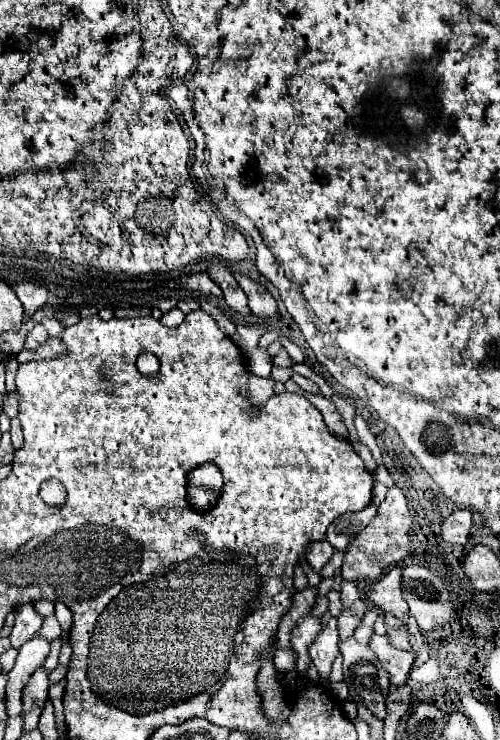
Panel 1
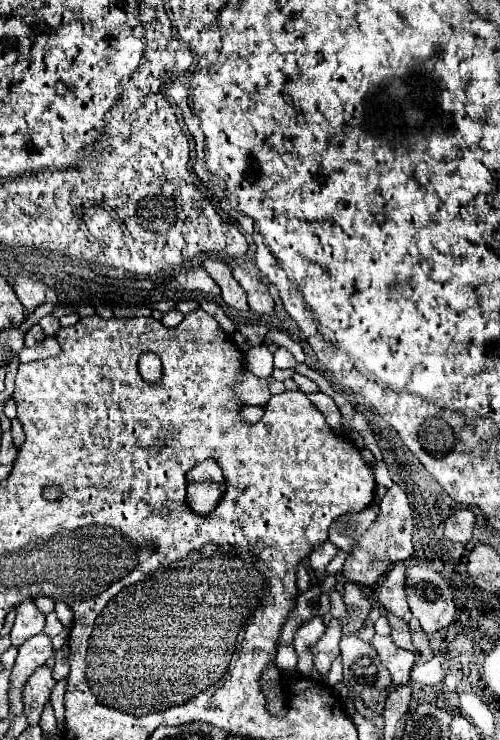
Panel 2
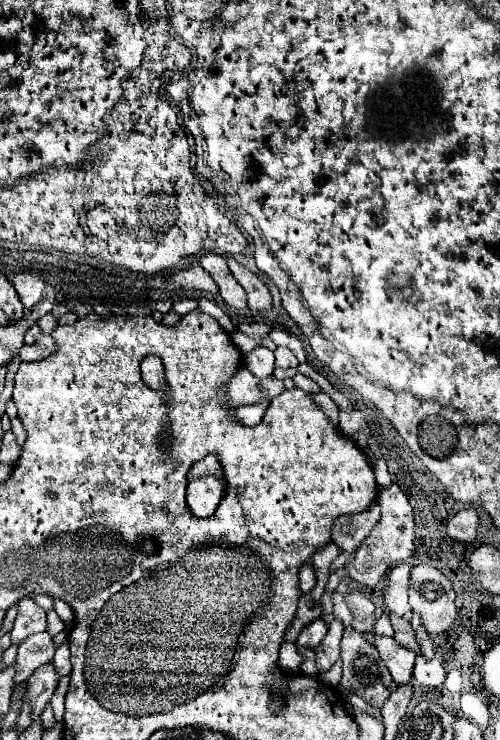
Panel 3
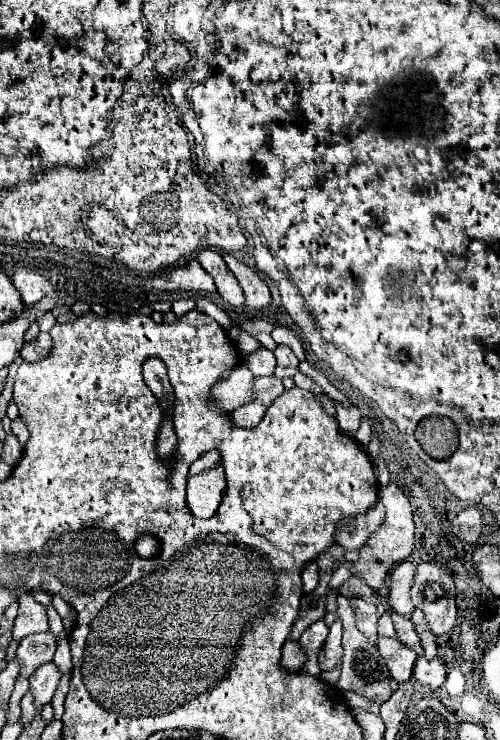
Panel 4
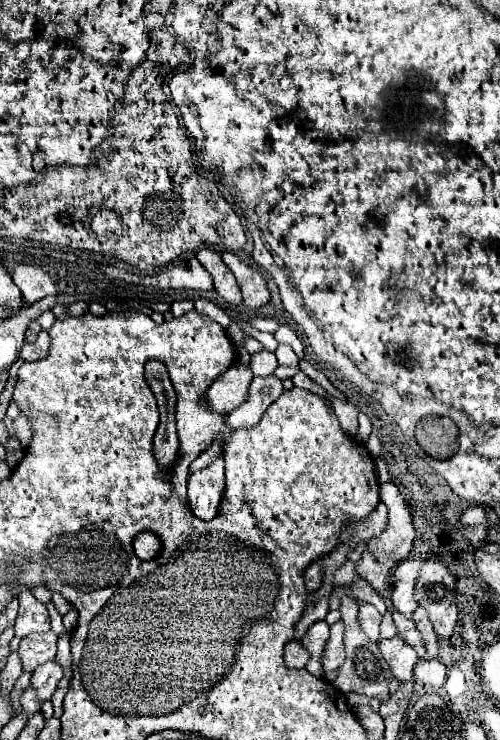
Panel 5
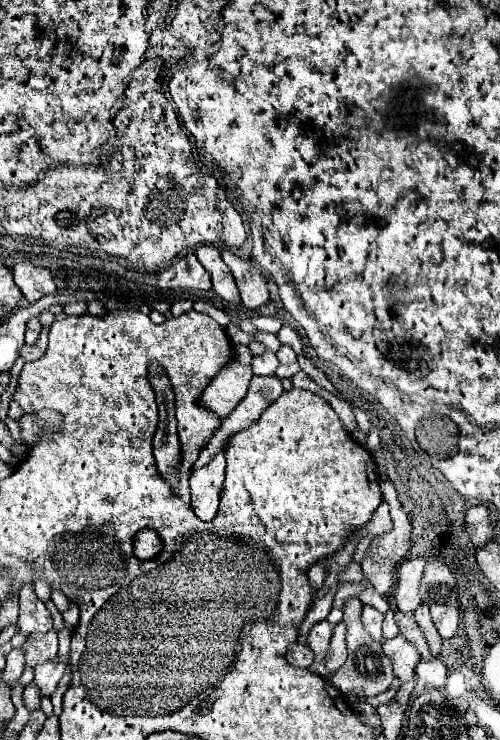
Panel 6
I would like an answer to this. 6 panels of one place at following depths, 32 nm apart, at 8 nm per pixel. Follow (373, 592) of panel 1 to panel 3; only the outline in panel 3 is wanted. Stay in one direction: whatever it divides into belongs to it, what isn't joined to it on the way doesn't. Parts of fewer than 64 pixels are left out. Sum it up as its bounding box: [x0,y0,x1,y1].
[382,564,412,616]

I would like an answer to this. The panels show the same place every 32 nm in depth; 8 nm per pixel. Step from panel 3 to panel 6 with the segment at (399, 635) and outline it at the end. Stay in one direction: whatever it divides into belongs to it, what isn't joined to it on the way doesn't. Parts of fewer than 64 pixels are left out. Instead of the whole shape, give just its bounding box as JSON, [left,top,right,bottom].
[394,612,432,660]

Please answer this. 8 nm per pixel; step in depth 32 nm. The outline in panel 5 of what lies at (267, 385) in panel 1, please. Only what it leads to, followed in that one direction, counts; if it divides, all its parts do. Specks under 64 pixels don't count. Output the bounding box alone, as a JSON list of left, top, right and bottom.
[208,364,254,416]

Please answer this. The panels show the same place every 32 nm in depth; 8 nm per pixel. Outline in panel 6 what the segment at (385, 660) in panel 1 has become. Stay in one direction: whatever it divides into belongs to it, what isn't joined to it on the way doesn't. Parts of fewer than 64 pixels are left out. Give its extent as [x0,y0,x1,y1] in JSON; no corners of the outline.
[382,634,420,682]

